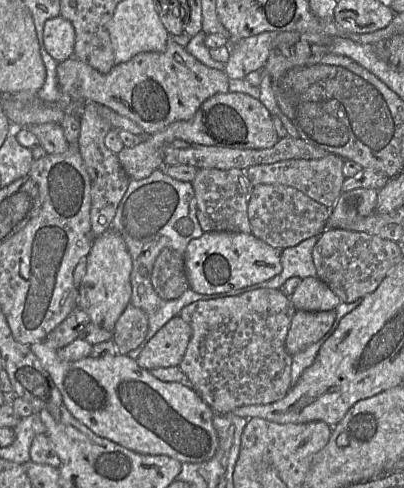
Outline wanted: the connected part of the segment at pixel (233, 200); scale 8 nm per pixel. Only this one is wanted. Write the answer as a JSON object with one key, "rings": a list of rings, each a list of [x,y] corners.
{"rings":[[[198,169],[191,183],[195,193],[196,216],[204,232],[251,233],[247,209],[253,185],[243,170]]]}

